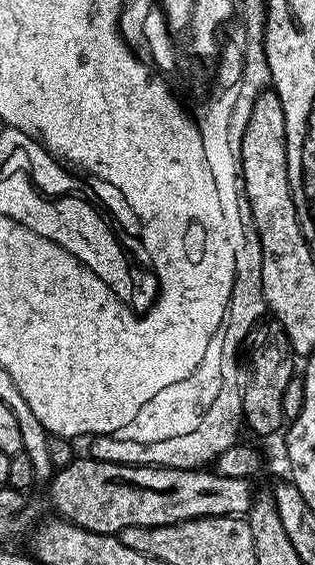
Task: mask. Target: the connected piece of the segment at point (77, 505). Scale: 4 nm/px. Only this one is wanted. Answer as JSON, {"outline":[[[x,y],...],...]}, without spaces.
{"outline":[[[90,455],[76,456],[71,465],[60,468],[58,472],[50,478],[51,484],[51,505],[56,509],[58,516],[64,521],[73,523],[77,527],[85,527],[85,531],[93,531],[94,533],[109,533],[118,535],[121,531],[125,531],[125,527],[165,527],[166,525],[176,525],[182,521],[192,521],[193,519],[201,519],[202,517],[243,517],[251,509],[253,500],[253,492],[251,493],[252,482],[245,478],[229,478],[219,472],[212,471],[210,468],[195,469],[173,469],[165,465],[122,465],[117,462],[99,461]]]}

